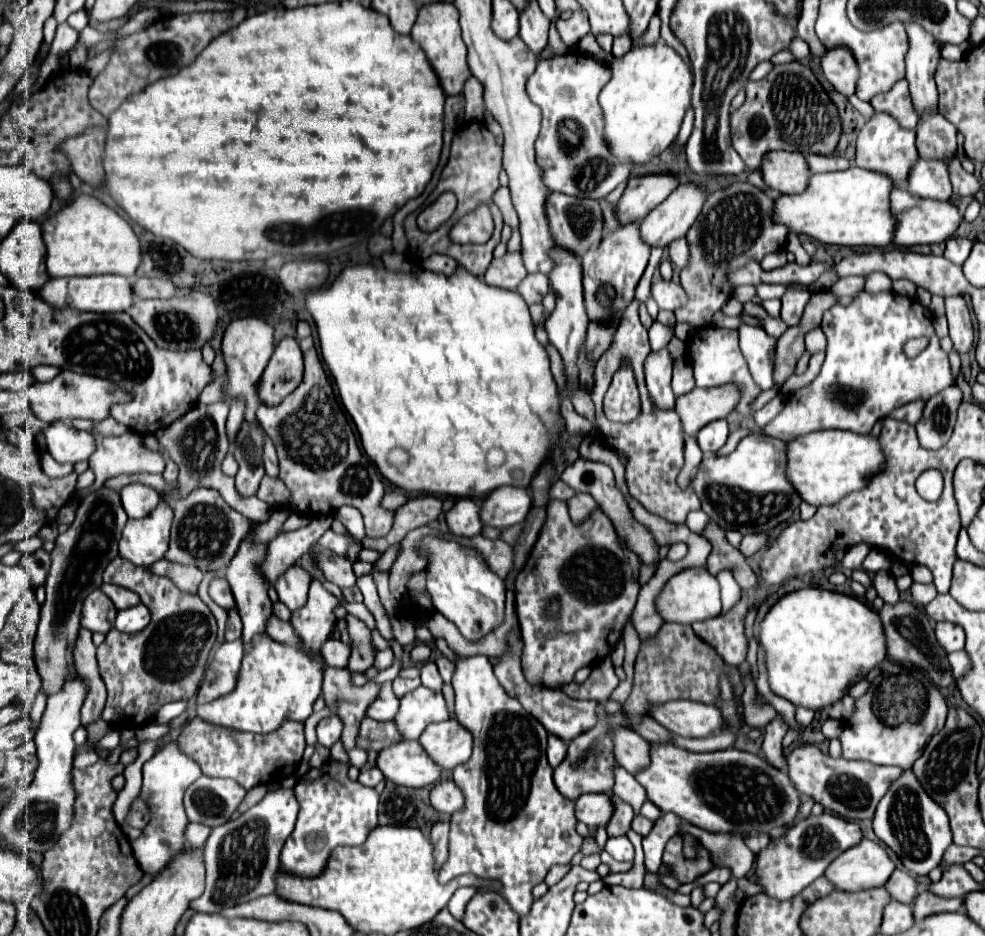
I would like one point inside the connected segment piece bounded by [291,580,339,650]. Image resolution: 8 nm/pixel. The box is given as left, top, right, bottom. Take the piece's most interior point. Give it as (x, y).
(313, 622)

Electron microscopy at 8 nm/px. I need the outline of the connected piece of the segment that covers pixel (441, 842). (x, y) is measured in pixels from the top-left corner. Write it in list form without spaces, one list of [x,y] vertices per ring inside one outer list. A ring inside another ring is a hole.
[[[437,822],[433,826],[431,842],[435,846],[435,868],[441,868],[449,854],[449,822]]]

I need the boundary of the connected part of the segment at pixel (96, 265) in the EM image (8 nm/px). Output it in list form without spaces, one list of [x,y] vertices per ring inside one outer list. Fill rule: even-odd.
[[[79,196],[71,204],[65,204],[61,212],[43,220],[41,230],[47,244],[47,272],[53,278],[91,274],[121,274],[133,278],[141,264],[139,238],[129,222],[93,196]]]

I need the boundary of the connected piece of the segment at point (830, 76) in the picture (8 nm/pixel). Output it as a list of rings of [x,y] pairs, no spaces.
[[[833,48],[827,50],[827,54],[821,60],[825,78],[835,86],[843,88],[845,96],[851,96],[855,92],[855,78],[857,78],[857,66],[847,48]]]

